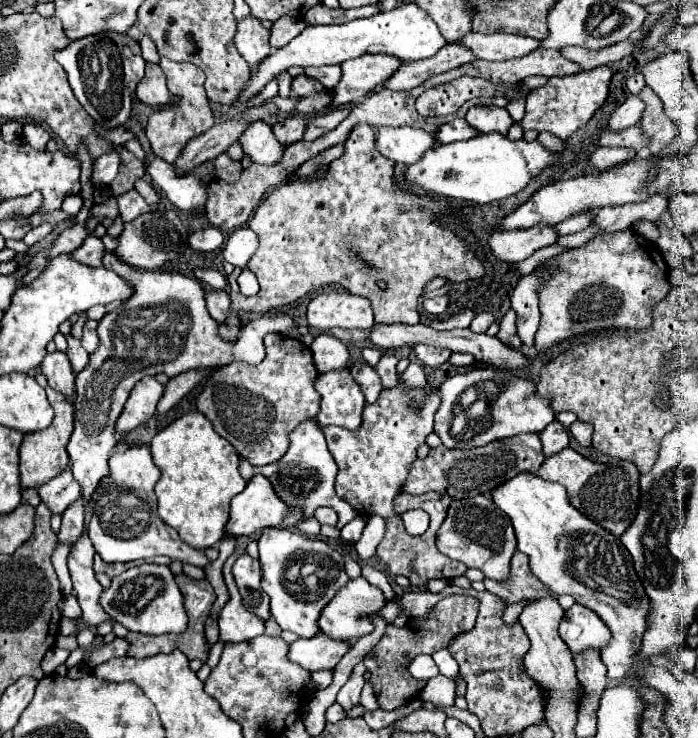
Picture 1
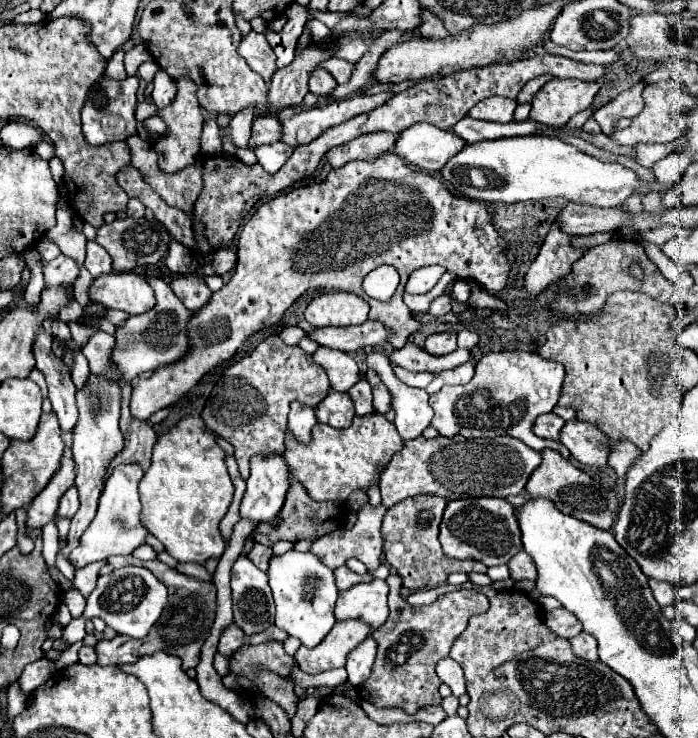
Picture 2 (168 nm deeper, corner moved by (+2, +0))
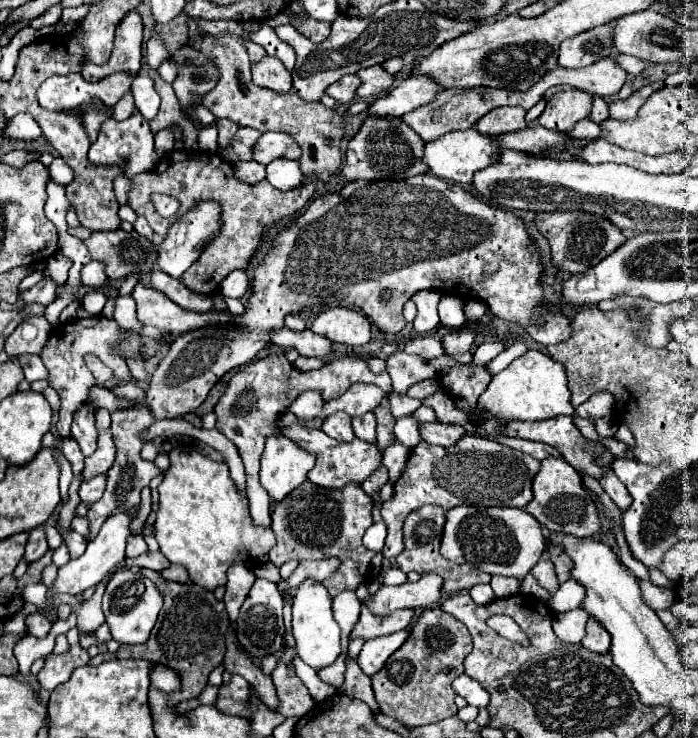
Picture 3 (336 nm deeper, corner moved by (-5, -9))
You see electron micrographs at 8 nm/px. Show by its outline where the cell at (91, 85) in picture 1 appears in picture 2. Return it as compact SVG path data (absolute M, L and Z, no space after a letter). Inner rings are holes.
M101 76L89 88L89 96L87 96L87 102L81 112L83 134L89 144L105 144L105 142L115 142L115 140L125 140L129 134L137 132L137 126L135 126L137 88L139 88L137 76L129 76L125 80L111 80L107 76Z

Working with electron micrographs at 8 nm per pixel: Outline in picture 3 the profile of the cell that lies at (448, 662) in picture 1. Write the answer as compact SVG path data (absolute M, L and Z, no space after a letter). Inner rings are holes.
M460 675L454 683L452 683L454 691L458 695L462 695L470 705L474 707L486 707L488 705L488 691L482 687L482 683L478 683L476 679L470 679L468 675Z

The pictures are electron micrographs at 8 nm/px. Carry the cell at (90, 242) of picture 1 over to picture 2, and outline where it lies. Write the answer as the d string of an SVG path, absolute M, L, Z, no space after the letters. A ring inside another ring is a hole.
M59 254L55 260L47 262L43 268L45 276L45 286L57 286L57 284L71 284L79 276L79 264L69 258Z

